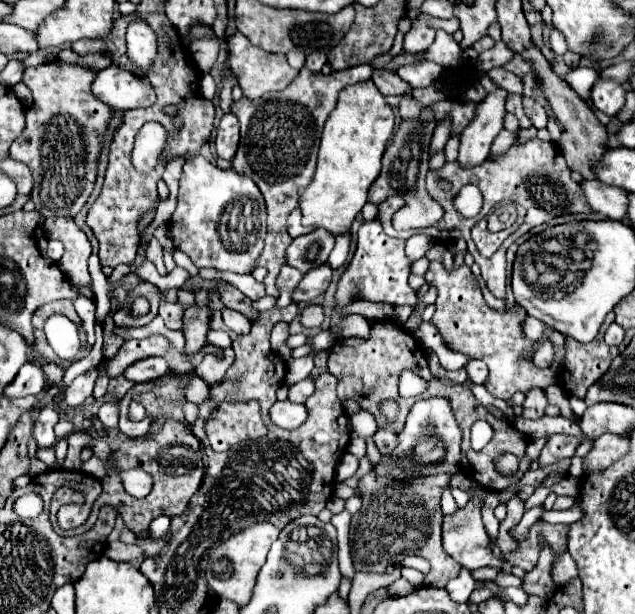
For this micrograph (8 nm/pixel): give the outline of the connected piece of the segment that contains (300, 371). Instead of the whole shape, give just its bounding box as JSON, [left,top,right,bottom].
[286,352,316,384]

